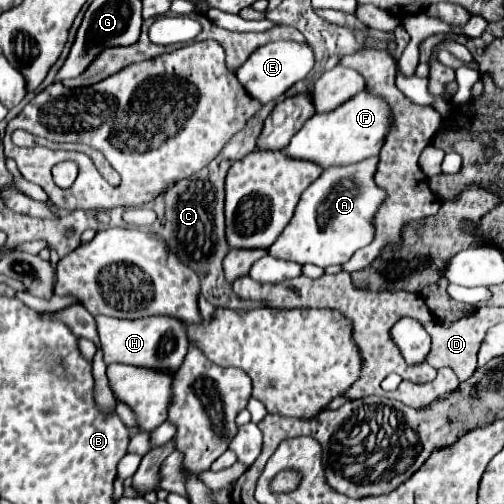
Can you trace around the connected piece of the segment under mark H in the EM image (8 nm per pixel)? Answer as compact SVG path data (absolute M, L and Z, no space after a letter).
M96 316L96 324L98 324L98 334L104 348L106 364L120 362L120 364L132 364L132 366L174 370L174 368L180 368L188 352L186 324L170 316L150 316L140 320L118 320L108 316Z

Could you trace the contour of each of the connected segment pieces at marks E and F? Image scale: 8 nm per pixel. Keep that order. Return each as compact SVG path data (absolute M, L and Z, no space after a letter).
M270 42L262 48L258 48L238 70L236 76L240 80L240 84L248 90L248 94L252 94L254 98L258 98L262 104L282 96L292 84L296 84L298 80L306 78L306 74L312 70L314 66L314 50L310 44L298 44L298 42Z
M362 90L344 104L340 104L336 110L314 114L312 118L308 118L300 132L296 132L290 144L284 148L284 152L292 158L316 162L322 168L354 164L364 158L378 156L384 144L384 136L388 134L390 122L392 110L388 108L388 102L384 102L382 96Z

